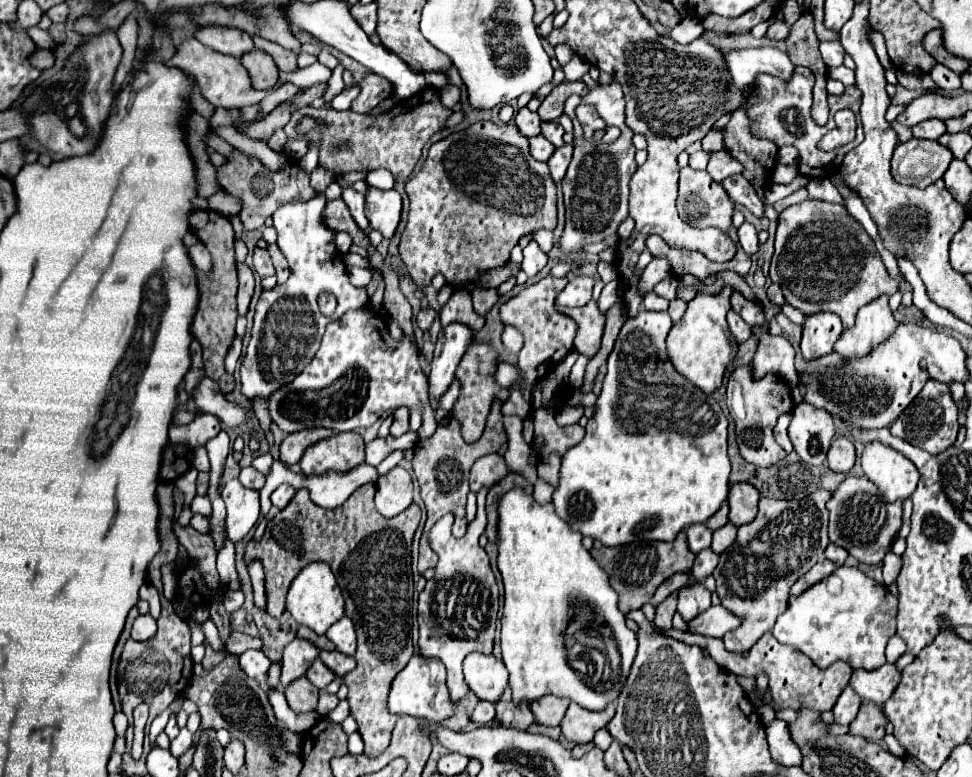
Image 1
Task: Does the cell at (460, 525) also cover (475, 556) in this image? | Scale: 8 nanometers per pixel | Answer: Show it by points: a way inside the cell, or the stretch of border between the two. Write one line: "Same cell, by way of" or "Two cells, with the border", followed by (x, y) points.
Two cells, with the border (451, 523), (452, 534), (456, 538), (461, 538), (466, 533), (469, 521)

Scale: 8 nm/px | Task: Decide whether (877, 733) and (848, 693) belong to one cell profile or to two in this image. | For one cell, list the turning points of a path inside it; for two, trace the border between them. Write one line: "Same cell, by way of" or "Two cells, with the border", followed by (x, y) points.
Two cells, with the border (848, 726), (855, 720), (855, 717), (859, 712), (860, 706), (862, 705), (862, 702)

